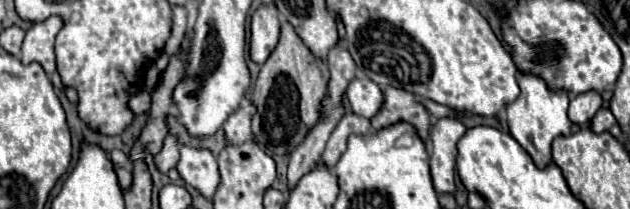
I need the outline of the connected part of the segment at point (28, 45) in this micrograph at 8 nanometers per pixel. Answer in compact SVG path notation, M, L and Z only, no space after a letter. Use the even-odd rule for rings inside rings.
M57 16L47 18L45 22L33 24L23 40L21 46L21 62L29 64L29 62L39 62L43 66L43 70L51 76L55 72L55 36L61 30L63 22Z

